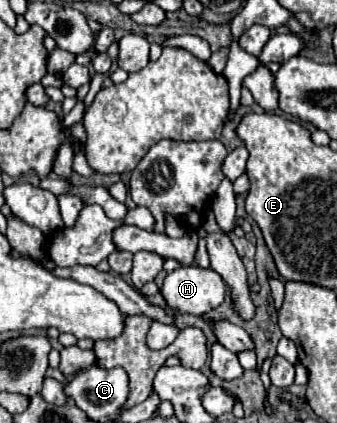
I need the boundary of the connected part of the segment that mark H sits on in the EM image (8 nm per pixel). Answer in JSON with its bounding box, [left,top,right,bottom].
[161,266,227,316]

